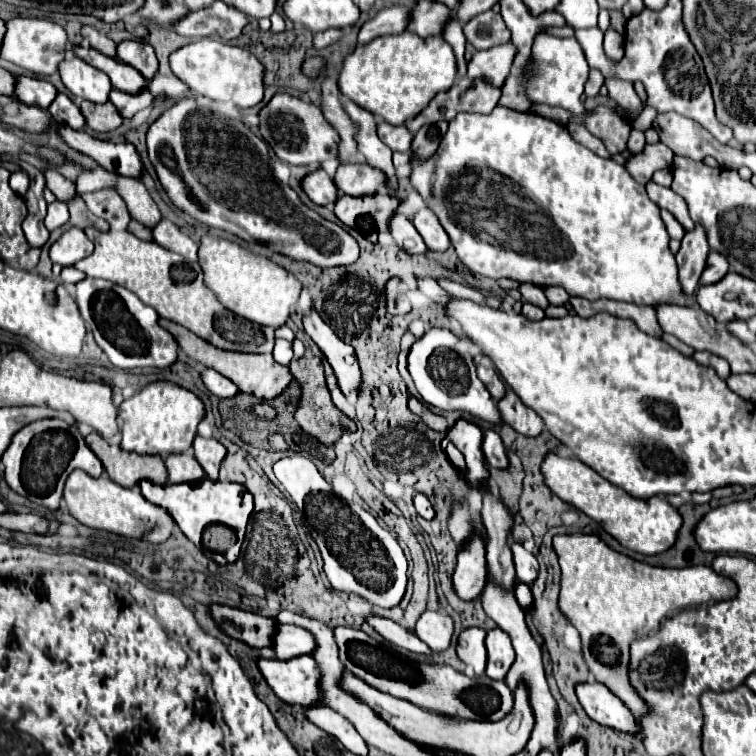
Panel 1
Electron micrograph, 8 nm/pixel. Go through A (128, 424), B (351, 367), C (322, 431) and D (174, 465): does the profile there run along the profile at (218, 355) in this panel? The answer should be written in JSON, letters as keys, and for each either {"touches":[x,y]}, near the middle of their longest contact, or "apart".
{"A":"apart","B":"apart","C":{"touches":[290,372]},"D":"apart"}

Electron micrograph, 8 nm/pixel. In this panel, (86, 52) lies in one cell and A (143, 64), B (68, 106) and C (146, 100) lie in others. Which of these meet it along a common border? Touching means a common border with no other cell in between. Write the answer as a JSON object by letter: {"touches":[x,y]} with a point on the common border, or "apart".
{"A":{"touches":[136,70]},"B":"apart","C":{"touches":[128,91]}}

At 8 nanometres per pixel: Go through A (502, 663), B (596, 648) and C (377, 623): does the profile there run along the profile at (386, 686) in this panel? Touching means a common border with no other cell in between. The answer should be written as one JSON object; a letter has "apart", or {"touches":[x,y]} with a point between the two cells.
{"A":{"touches":[495,679]},"B":"apart","C":{"touches":[397,648]}}

